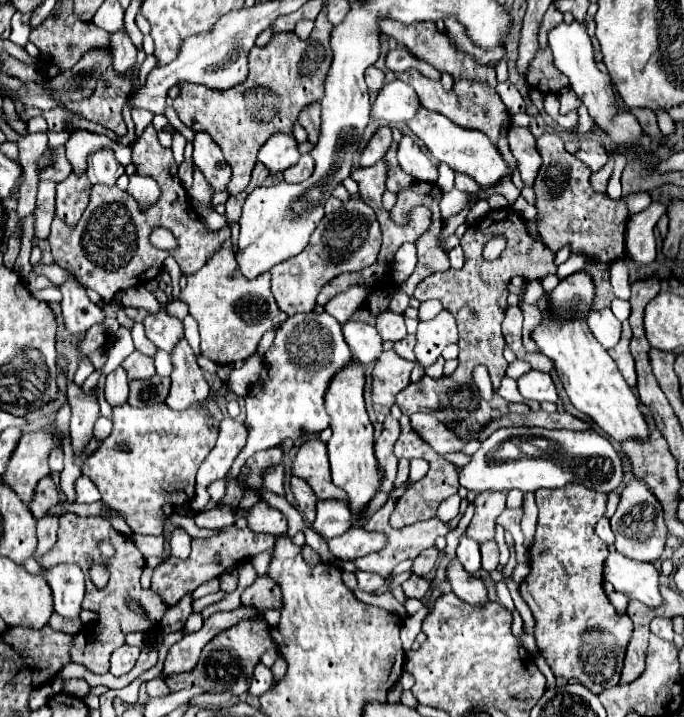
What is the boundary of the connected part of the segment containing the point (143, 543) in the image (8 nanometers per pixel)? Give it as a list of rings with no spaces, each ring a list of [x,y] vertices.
[[[130,535],[132,543],[142,551],[142,555],[160,555],[164,547],[164,537],[150,537],[150,535]]]

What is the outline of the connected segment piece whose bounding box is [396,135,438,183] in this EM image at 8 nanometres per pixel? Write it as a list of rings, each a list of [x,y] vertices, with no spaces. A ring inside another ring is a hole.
[[[408,135],[402,137],[402,141],[398,143],[396,157],[398,157],[402,171],[412,175],[416,181],[434,183],[438,179],[436,165],[430,161],[430,157],[426,157],[426,153],[416,145],[416,141],[412,137],[408,137]]]

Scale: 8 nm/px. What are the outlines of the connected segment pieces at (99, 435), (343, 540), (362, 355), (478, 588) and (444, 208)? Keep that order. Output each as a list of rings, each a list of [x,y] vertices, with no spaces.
[[[100,417],[96,421],[96,425],[94,425],[94,437],[98,441],[102,441],[102,439],[106,439],[110,435],[110,431],[112,431],[112,421],[106,419],[106,417]]]
[[[350,527],[344,535],[330,539],[328,549],[334,557],[342,561],[354,561],[356,557],[362,557],[366,553],[372,553],[384,547],[384,543],[386,543],[386,537],[382,533],[368,533],[364,529]]]
[[[348,321],[342,325],[344,339],[352,351],[352,355],[362,363],[368,365],[376,361],[382,353],[382,337],[378,335],[376,327],[370,323],[356,323]]]
[[[452,559],[446,567],[446,579],[452,585],[454,595],[458,595],[462,601],[474,605],[474,607],[482,607],[484,603],[488,603],[486,597],[486,587],[482,583],[482,579],[476,579],[474,575],[470,575],[462,563],[458,563],[458,559]]]
[[[452,189],[450,193],[444,193],[440,199],[440,211],[442,211],[442,221],[446,221],[450,215],[462,211],[468,203],[468,195],[462,191]]]

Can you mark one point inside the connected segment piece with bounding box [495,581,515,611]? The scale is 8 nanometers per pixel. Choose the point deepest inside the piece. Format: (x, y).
(502, 591)

